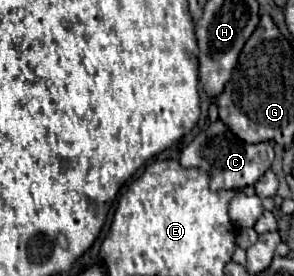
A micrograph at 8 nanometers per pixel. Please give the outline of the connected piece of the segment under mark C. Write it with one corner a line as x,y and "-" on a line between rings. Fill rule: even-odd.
215,122
207,132
195,136
195,140
181,152
181,166
201,168
211,176
211,188
243,188
253,186
273,164
273,142
247,144
233,136
223,122

